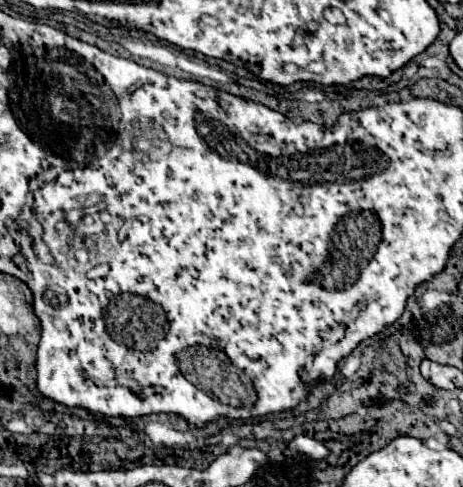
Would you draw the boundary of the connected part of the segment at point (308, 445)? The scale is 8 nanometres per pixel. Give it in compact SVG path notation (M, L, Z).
M299 435L295 437L289 447L287 447L287 455L291 453L301 453L301 455L307 455L307 457L313 457L313 459L323 459L329 455L327 447L311 437L305 437L305 435Z

